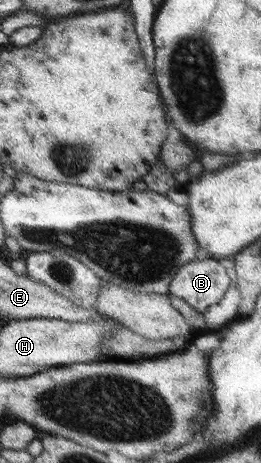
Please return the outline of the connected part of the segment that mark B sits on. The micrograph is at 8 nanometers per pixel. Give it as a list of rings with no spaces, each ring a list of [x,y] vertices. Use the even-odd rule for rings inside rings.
[[[202,256],[180,267],[168,294],[181,298],[203,314],[225,296],[230,286],[226,268],[210,257]]]

